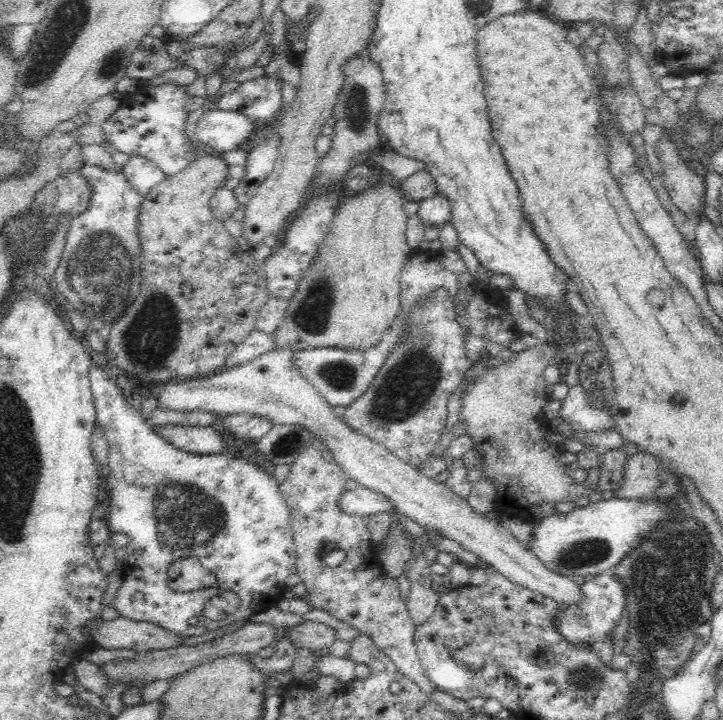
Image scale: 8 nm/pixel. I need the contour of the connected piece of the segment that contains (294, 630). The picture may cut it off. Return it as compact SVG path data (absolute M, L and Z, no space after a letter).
M305 621L296 626L281 627L278 630L278 639L284 634L290 637L292 644L298 647L306 647L307 649L319 652L322 648L329 647L336 642L336 629L317 621Z

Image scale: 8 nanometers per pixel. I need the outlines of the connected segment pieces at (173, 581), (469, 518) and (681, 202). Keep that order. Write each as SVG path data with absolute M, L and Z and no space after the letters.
M198 556L178 557L167 564L166 585L179 592L192 592L202 587L216 587L217 580L212 573L208 572L198 559Z
M274 347L248 362L223 367L208 376L166 382L162 388L155 388L153 396L157 395L159 406L164 409L205 410L222 417L232 413L246 413L266 417L274 425L302 425L305 430L320 437L323 446L331 449L333 462L348 473L349 479L384 494L395 504L396 511L410 516L422 527L442 530L444 538L452 539L477 554L487 568L494 567L508 580L544 594L544 597L563 607L578 605L585 600L582 585L571 577L550 570L508 529L490 522L483 514L473 512L466 498L454 495L443 486L443 482L431 480L411 464L397 458L385 446L352 430L340 415L333 413L326 399L304 377L294 363L294 356L296 351L290 347Z
M664 134L655 145L655 153L663 166L663 185L669 192L672 204L686 218L696 222L704 205L704 176L694 174L688 169L680 148Z

